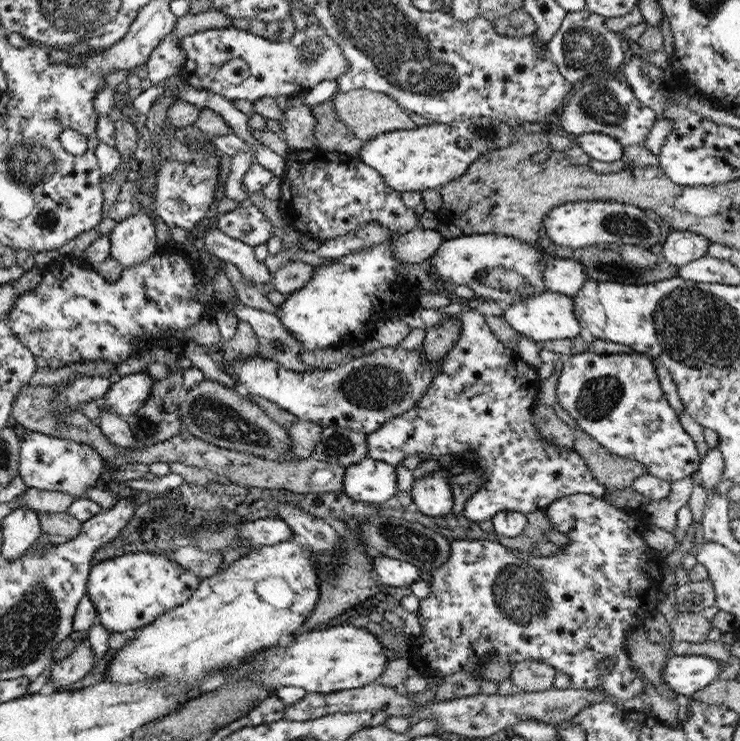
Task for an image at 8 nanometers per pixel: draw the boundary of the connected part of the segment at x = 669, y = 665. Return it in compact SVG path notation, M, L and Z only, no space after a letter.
M670 655L663 665L661 678L677 694L692 694L718 679L720 660L706 655Z

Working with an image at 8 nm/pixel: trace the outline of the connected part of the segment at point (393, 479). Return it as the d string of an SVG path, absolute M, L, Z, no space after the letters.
M367 457L346 468L342 492L354 501L382 504L394 500L397 482L396 467Z

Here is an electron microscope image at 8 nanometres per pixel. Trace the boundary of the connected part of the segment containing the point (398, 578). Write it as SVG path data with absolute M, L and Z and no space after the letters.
M376 555L373 558L373 570L382 586L400 587L405 591L409 591L420 580L417 566L386 555Z

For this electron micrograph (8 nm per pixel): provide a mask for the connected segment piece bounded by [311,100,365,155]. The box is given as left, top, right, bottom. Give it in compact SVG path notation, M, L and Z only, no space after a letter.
M332 100L312 108L312 115L317 120L314 129L317 147L324 151L358 154L365 141L360 140L348 125L338 116Z

